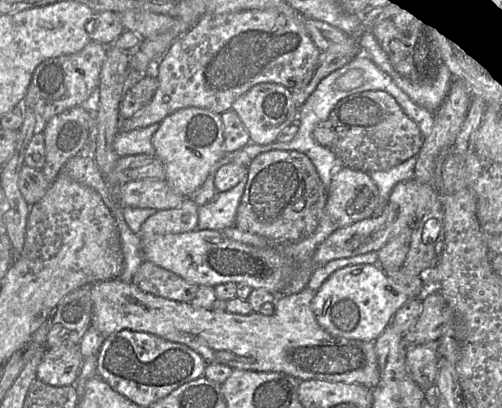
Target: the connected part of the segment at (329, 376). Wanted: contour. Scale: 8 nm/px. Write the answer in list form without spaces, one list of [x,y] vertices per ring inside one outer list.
[[[119,279],[96,282],[91,285],[90,291],[93,303],[91,327],[103,336],[129,329],[184,344],[201,355],[207,364],[223,364],[232,369],[256,372],[280,372],[301,381],[342,382],[369,388],[373,388],[379,383],[380,374],[374,342],[338,338],[326,332],[318,324],[311,307],[316,291],[308,287],[297,294],[278,296],[274,312],[265,315],[254,311],[247,315],[241,315],[227,311],[196,308],[188,302],[179,302],[144,292],[133,283],[123,282]]]

